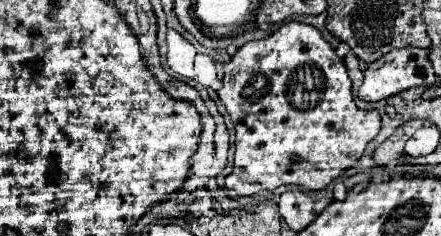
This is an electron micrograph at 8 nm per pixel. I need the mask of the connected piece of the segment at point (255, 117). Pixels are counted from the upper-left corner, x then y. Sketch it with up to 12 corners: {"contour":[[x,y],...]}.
{"contour":[[315,26],[225,66],[237,196],[323,190],[381,126]]}

